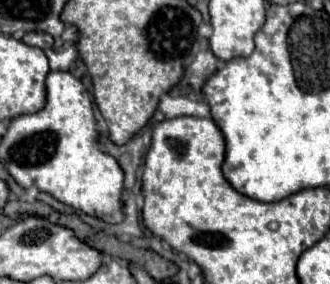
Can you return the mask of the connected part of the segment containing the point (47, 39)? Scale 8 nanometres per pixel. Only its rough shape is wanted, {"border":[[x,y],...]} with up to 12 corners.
{"border":[[28,32],[22,42],[48,50],[54,44],[46,32]]}

